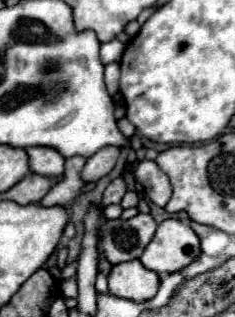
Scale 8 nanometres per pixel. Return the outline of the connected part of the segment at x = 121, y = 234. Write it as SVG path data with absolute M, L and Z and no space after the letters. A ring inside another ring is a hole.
M139 213L133 219L111 219L103 227L103 255L111 265L139 259L153 239L157 223L151 215Z

